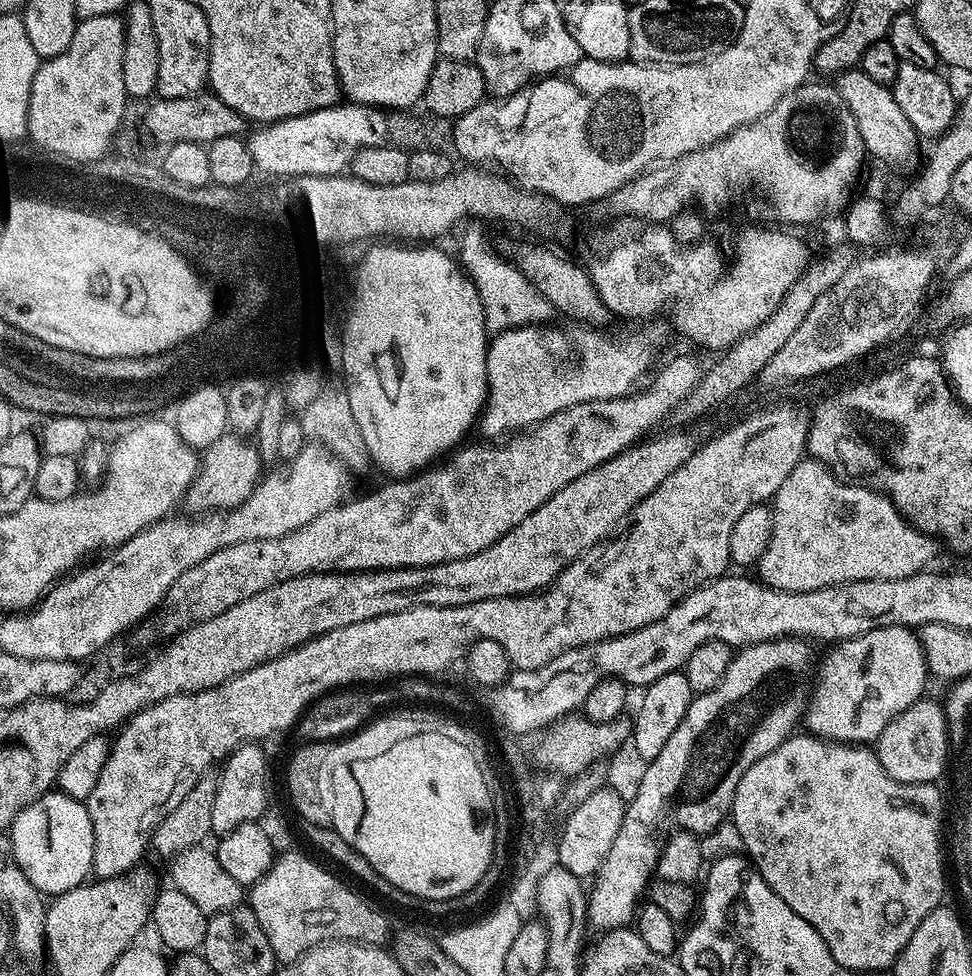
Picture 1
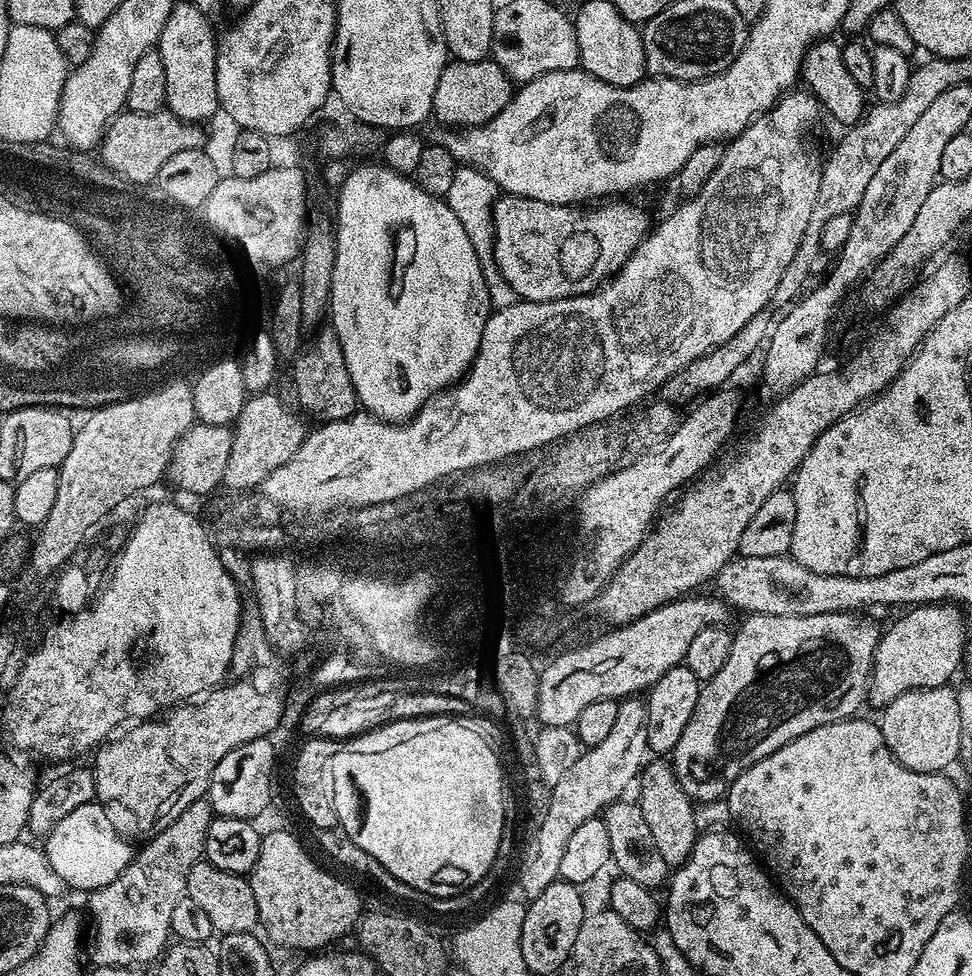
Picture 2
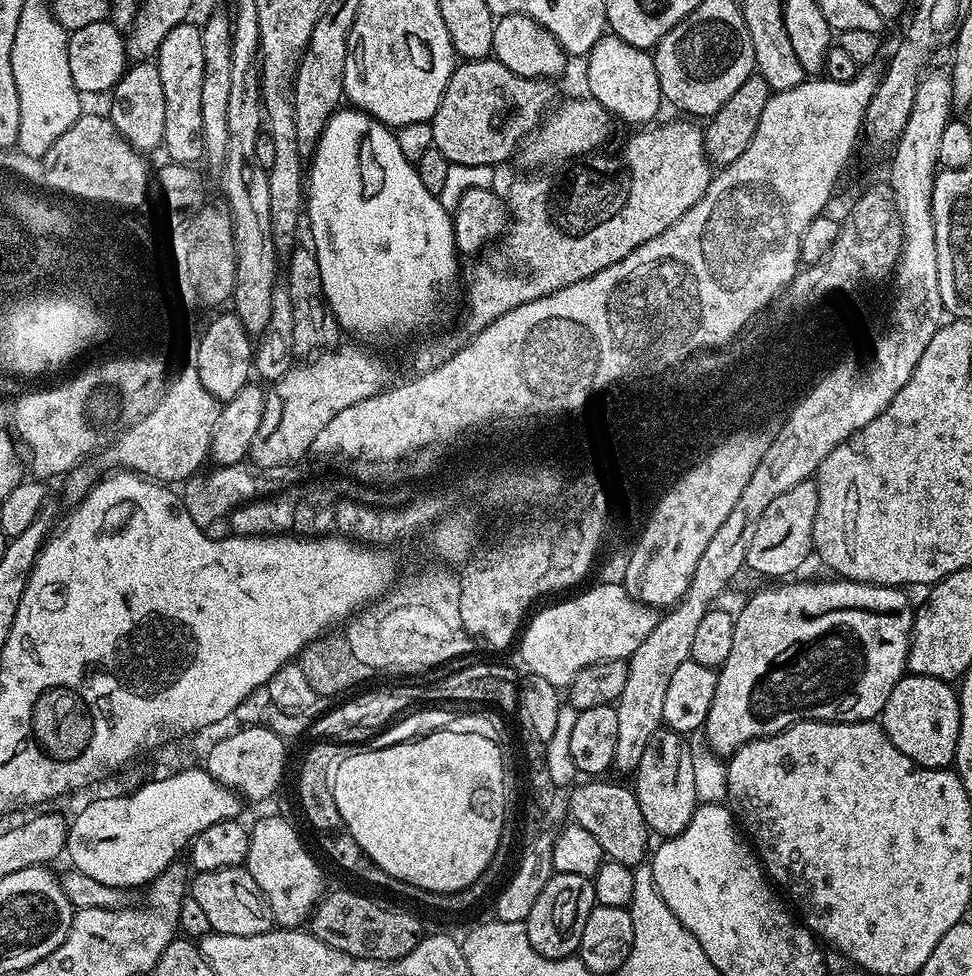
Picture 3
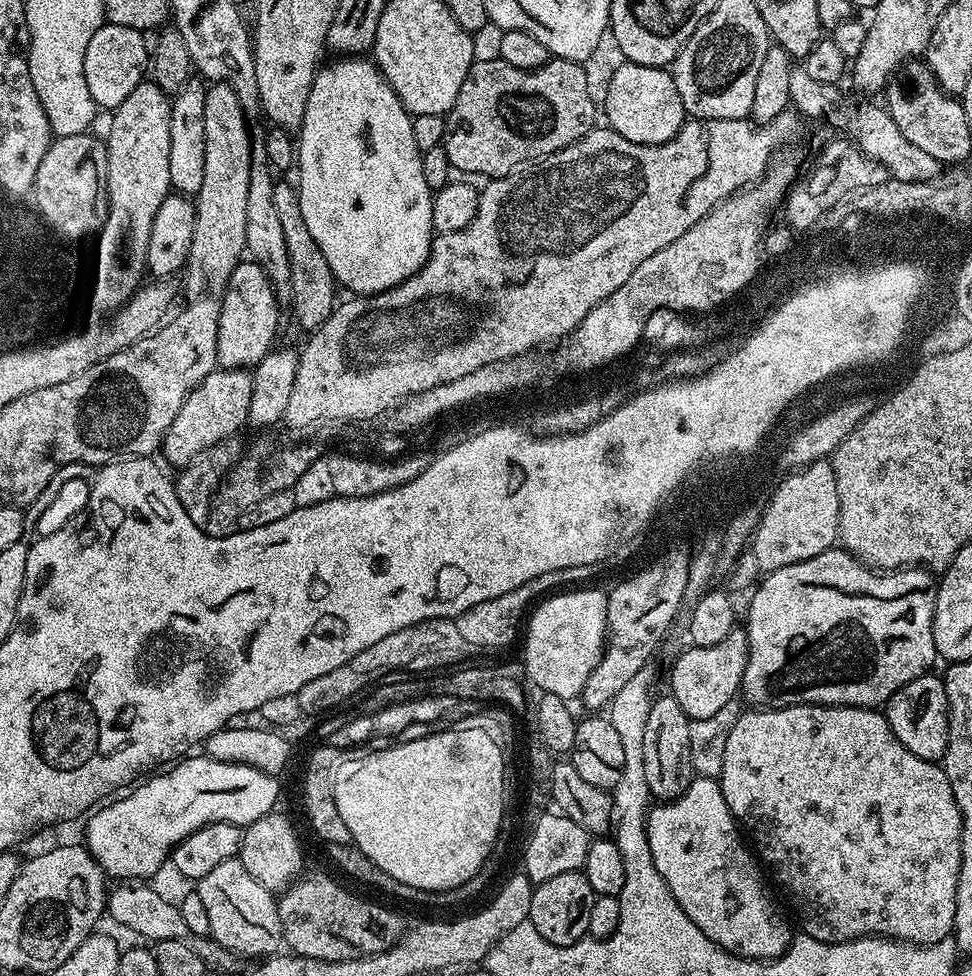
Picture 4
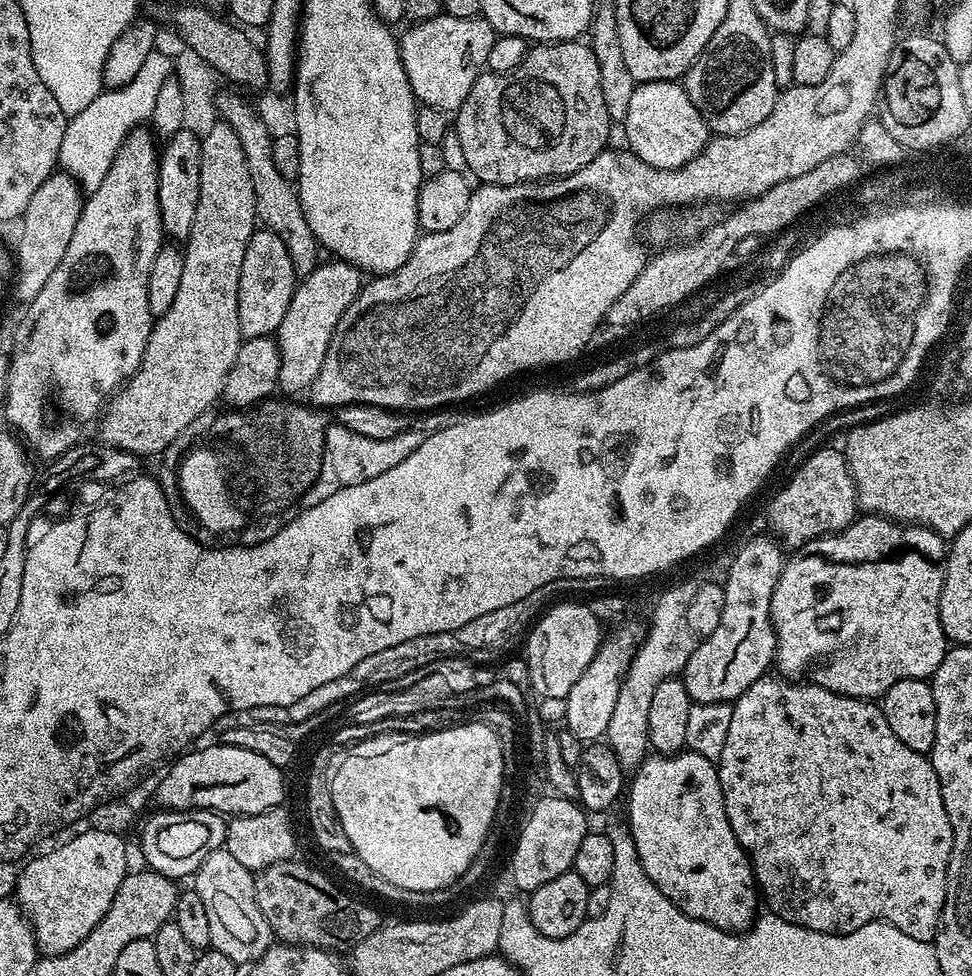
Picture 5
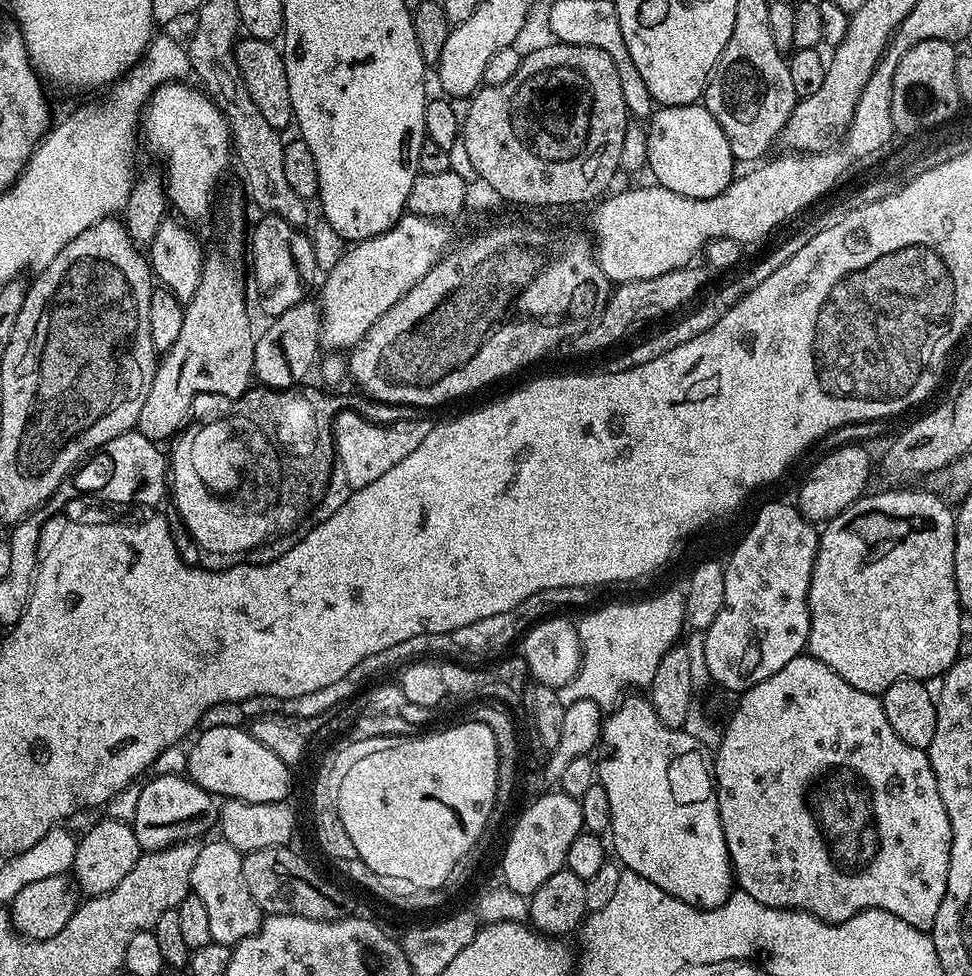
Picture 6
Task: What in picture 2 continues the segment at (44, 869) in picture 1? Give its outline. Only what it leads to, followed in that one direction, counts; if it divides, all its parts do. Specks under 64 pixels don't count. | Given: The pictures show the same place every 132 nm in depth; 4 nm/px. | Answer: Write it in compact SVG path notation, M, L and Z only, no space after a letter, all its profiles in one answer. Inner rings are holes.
M100 802L82 805L58 822L43 841L42 847L50 866L69 889L77 888L83 894L91 894L114 882L114 878L118 878L132 861L134 848L120 837L107 811L109 809Z

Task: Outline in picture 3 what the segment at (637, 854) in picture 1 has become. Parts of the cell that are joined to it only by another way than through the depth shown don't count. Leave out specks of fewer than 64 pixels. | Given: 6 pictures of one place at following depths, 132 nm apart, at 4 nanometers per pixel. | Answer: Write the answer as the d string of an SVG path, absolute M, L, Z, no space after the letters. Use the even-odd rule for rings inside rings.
M828 578L832 580L800 580L797 584L780 582L777 588L764 588L756 592L744 604L741 612L735 613L734 646L730 650L730 658L716 674L716 690L714 702L710 702L710 714L702 729L708 743L721 758L731 757L746 742L757 740L763 736L773 736L784 732L792 724L803 720L837 720L838 722L858 722L859 720L875 721L886 706L886 698L890 698L890 690L906 675L908 652L912 649L912 625L914 623L914 604L903 587L887 588L885 584L863 584L857 580Z

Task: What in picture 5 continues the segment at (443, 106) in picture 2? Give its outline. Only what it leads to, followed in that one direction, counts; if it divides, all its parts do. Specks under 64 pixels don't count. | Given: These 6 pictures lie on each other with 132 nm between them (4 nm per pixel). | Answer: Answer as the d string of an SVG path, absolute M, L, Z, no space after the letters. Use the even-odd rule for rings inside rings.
M562 40L559 42L540 42L529 51L524 57L523 62L519 64L512 72L490 72L483 71L480 77L470 86L470 94L466 94L466 102L454 114L454 135L460 143L460 156L466 158L468 172L473 177L477 176L480 184L497 184L498 186L510 186L511 184L525 184L528 180L537 182L549 178L559 178L569 176L578 170L582 170L598 154L609 147L608 135L614 128L614 121L607 113L605 99L602 98L601 79L599 78L598 61L592 53L587 43L580 40Z

